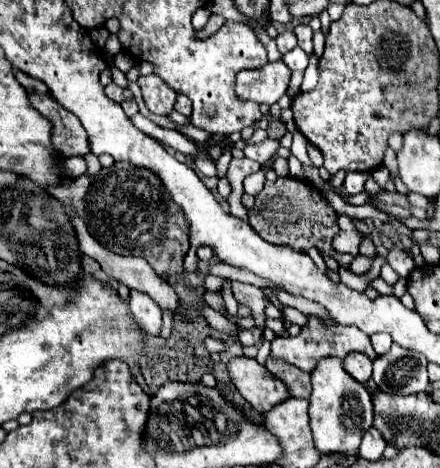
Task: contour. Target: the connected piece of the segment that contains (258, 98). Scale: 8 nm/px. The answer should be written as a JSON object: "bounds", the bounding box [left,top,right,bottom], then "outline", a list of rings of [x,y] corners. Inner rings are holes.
{"bounds":[236,61,290,103],"outline":[[[268,61],[260,69],[240,71],[236,75],[236,95],[240,99],[256,101],[256,103],[276,103],[288,89],[290,69],[280,61]]]}

